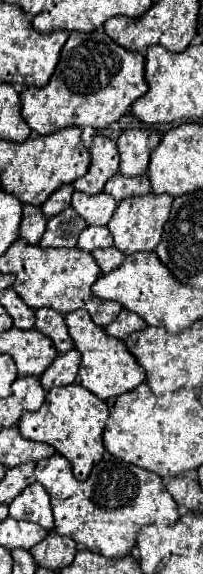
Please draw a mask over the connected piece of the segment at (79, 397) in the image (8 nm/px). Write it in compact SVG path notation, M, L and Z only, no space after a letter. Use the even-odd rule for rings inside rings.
M66 384L50 390L46 394L46 402L38 412L22 414L18 428L24 438L52 444L58 454L70 460L74 476L78 480L86 480L94 464L102 460L104 454L102 434L106 420L108 420L108 406L104 400L100 400L90 390L82 388L82 384Z

